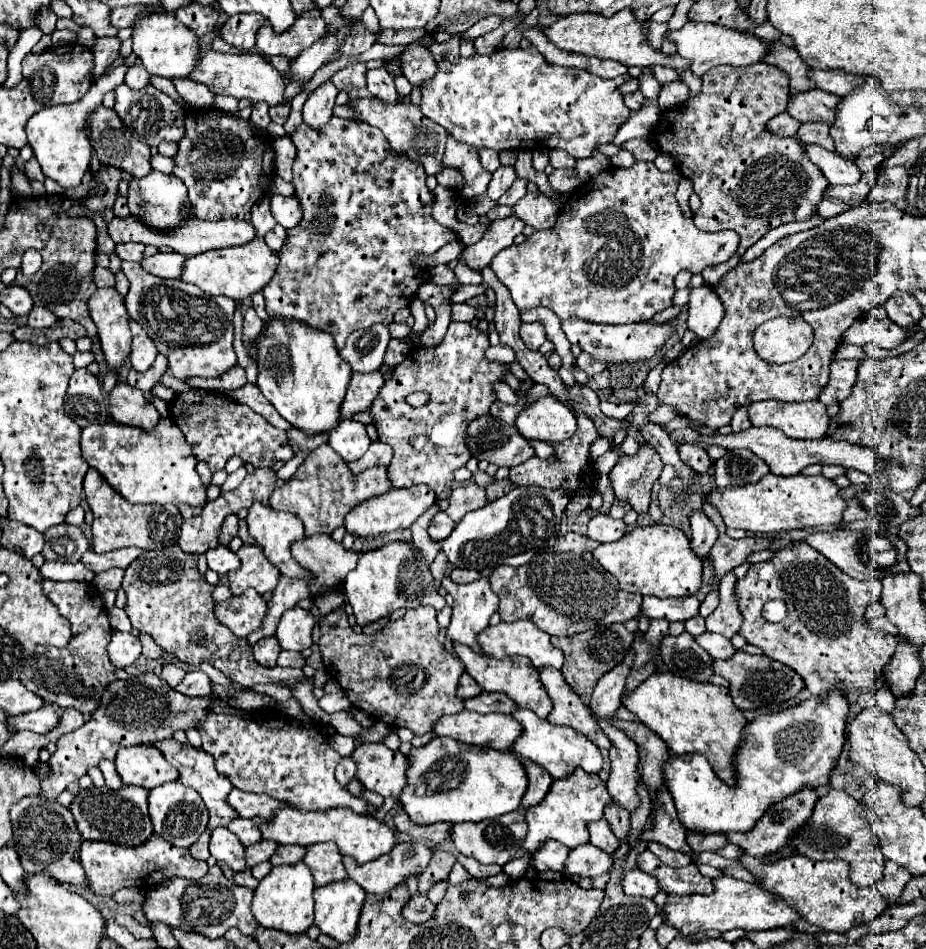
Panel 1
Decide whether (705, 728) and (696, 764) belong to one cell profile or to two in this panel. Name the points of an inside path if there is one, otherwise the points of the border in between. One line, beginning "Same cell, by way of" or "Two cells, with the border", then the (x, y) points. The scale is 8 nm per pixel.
Two cells, with the border (671, 754), (680, 756), (699, 753), (700, 755), (705, 755), (714, 773), (726, 785), (730, 786)

